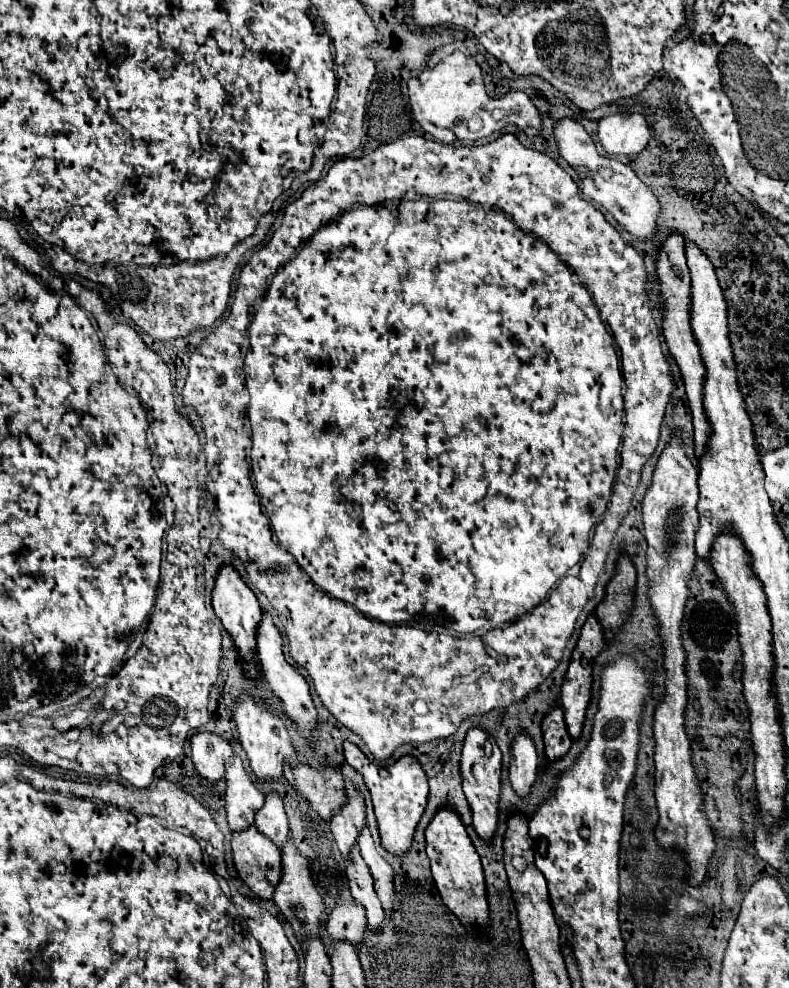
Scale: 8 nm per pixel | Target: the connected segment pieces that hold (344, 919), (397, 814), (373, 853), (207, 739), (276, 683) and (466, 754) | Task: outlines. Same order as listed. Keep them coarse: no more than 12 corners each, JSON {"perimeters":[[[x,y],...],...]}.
{"perimeters":[[[355,901],[337,905],[327,921],[331,939],[363,941],[365,911]],[[355,743],[345,761],[371,791],[381,845],[403,855],[427,803],[427,775],[403,755],[379,777]],[[369,827],[357,845],[387,915],[393,911],[393,869],[377,853]],[[207,731],[193,733],[191,759],[201,777],[221,779],[233,747]],[[271,613],[257,627],[263,673],[309,737],[317,723],[305,677],[285,661]],[[471,727],[461,749],[463,793],[473,827],[497,827],[501,751]]]}

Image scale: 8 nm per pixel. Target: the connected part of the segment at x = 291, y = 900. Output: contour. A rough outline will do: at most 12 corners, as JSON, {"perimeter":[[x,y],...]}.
{"perimeter":[[291,837],[273,901],[295,927],[319,935],[323,899]]}

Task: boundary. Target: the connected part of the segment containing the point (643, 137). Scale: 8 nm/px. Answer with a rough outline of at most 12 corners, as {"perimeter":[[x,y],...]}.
{"perimeter":[[607,115],[597,131],[613,155],[649,143],[643,115]]}

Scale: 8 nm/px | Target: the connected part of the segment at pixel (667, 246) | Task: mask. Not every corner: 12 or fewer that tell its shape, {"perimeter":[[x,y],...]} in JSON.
{"perimeter":[[665,237],[657,261],[663,335],[693,413],[695,455],[707,443],[705,367],[687,319],[685,239]]}

